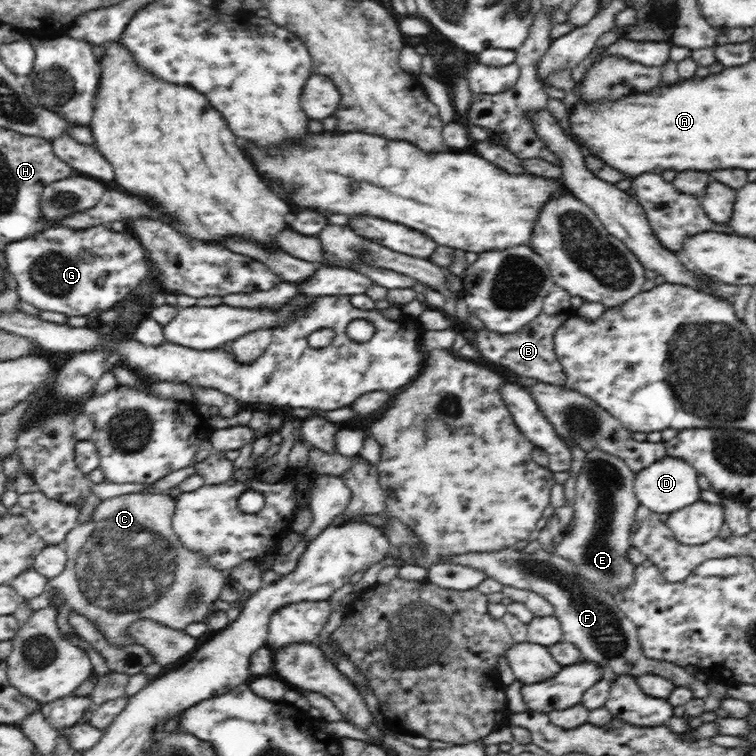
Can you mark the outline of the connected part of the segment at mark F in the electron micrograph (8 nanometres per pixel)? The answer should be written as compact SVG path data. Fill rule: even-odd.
M506 546L498 552L468 552L446 556L444 563L463 564L476 568L500 584L522 590L530 590L543 596L552 606L563 630L563 640L573 644L582 654L582 659L597 662L602 667L612 668L616 674L656 674L692 690L696 698L708 696L709 691L702 682L686 672L685 667L664 660L649 659L642 652L636 625L616 604L614 595L602 592L601 588L588 582L576 572L571 560L562 558L556 552L539 549L529 554L525 550L515 551Z

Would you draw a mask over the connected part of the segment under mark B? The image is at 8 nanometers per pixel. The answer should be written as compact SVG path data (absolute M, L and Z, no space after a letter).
M557 287L553 292L548 293L543 301L542 311L526 327L512 334L500 334L481 328L472 343L480 351L482 358L486 358L496 366L512 370L514 374L518 374L518 377L533 378L545 384L564 387L567 375L555 353L553 338L557 328L577 314L572 308L570 298L572 298L570 293Z

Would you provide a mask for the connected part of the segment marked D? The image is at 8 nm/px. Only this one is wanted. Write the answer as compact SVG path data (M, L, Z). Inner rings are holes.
M666 456L638 471L633 487L642 506L658 514L670 514L700 501L702 490L698 487L698 475L699 472L685 460Z

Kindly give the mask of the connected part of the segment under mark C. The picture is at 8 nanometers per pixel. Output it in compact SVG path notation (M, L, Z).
M141 492L128 493L100 500L100 504L94 508L94 514L88 518L89 520L86 523L76 526L76 528L66 534L66 538L64 538L63 545L68 558L66 566L64 570L60 572L60 575L56 575L49 579L48 589L58 589L65 599L65 606L72 611L84 615L86 619L92 621L94 626L96 626L104 637L108 639L108 643L112 643L112 645L126 646L133 643L131 636L129 636L125 630L129 629L130 624L136 622L136 620L150 619L158 624L179 631L184 631L186 626L192 622L203 622L208 615L215 611L214 602L219 599L218 595L220 591L227 586L228 580L231 579L228 571L206 566L202 555L187 550L187 548L183 546L179 536L174 533L174 529L172 529L175 506L176 501L168 495L168 492L162 494L142 494Z

